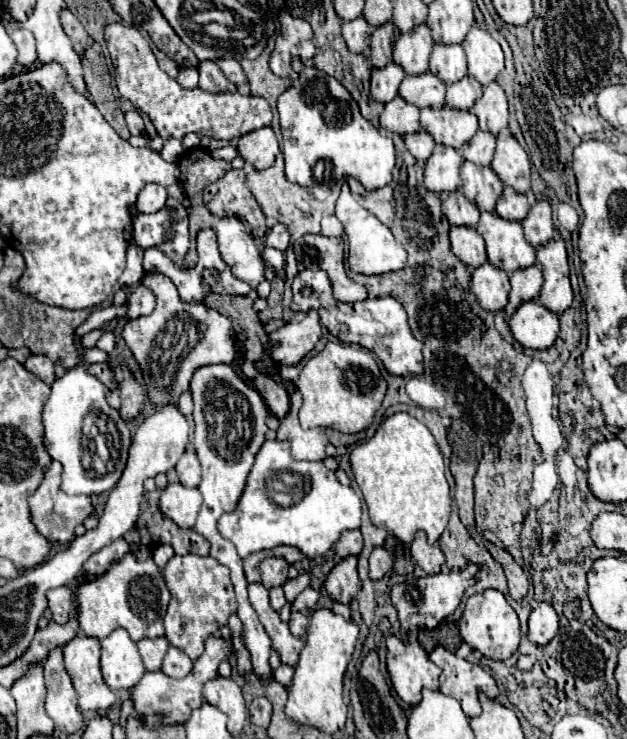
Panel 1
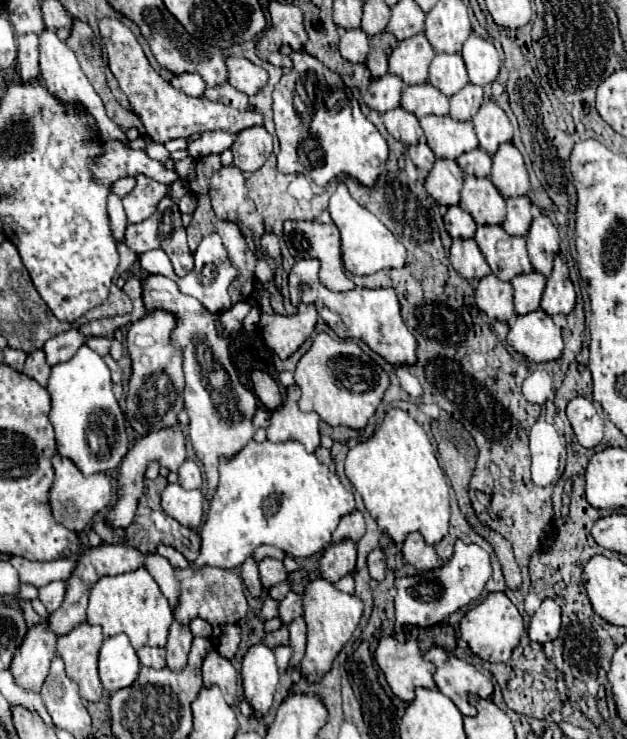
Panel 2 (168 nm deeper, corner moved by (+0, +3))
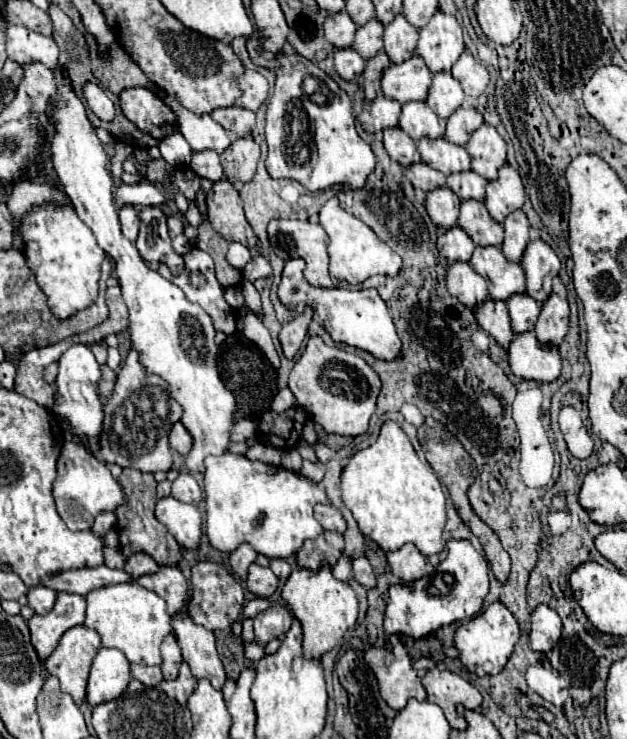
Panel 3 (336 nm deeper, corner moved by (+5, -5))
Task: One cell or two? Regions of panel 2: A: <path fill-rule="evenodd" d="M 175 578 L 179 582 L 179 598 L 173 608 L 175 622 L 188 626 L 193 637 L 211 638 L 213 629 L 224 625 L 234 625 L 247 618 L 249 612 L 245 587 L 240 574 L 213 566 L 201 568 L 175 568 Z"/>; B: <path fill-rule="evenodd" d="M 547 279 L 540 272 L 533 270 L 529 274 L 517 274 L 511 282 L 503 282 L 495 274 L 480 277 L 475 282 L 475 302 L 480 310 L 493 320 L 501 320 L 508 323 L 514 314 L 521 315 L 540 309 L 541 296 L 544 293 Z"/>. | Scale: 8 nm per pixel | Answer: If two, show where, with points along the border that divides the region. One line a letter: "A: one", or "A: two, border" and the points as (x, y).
A: two, border (189, 626), (196, 617), (200, 617), (213, 628)
B: two, border (511, 282), (512, 302), (515, 313)

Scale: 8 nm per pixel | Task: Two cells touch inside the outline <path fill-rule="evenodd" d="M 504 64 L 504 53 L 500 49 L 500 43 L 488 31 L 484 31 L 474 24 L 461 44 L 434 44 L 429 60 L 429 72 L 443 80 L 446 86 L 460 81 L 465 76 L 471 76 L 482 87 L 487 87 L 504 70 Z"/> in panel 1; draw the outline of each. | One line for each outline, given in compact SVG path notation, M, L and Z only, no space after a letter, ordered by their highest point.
M474 24L461 43L467 58L469 76L487 87L504 70L504 53L500 43L484 29Z
M434 44L429 60L429 72L443 80L446 86L469 76L467 58L461 44Z

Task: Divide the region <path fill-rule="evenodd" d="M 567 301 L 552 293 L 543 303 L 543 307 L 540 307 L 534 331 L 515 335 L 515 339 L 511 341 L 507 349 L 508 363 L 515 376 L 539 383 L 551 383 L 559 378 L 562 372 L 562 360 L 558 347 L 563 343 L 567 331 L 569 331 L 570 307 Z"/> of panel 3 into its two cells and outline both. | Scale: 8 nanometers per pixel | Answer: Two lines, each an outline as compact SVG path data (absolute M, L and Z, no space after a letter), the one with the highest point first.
M552 293L540 307L539 317L535 323L535 337L541 344L559 347L569 331L569 303Z
M534 331L515 335L507 351L511 372L523 380L551 383L561 375L558 347L539 343Z

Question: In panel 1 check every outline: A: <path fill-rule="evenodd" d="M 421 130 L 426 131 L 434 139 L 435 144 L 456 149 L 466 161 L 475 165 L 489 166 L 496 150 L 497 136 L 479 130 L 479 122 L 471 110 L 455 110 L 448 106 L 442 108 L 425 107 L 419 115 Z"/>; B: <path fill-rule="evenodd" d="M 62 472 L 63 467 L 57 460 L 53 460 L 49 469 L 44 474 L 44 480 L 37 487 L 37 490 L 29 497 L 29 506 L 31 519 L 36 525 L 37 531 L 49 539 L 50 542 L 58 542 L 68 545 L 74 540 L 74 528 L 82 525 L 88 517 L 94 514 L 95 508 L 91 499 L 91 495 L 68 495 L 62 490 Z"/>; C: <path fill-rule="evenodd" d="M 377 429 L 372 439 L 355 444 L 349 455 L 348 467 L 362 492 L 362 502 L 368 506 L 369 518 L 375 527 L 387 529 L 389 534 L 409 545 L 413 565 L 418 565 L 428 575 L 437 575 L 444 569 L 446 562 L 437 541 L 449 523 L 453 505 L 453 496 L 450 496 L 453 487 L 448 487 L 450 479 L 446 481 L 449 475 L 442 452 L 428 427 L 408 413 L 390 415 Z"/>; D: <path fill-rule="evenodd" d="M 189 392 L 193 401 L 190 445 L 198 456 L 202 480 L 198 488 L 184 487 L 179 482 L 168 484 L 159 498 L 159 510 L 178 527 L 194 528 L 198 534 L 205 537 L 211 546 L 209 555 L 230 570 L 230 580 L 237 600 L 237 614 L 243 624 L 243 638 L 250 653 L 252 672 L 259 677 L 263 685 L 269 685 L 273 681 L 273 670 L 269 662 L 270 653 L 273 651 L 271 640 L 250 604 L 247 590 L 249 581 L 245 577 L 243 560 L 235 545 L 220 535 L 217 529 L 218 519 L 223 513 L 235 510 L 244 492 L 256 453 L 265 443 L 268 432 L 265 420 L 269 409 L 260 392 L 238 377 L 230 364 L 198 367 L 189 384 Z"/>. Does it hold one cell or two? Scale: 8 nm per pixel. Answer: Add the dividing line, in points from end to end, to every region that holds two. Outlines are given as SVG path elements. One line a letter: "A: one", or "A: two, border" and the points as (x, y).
A: two, border (479, 130), (468, 141), (457, 150)
B: one
C: two, border (436, 544), (429, 543), (424, 532), (419, 530), (413, 536), (409, 545)
D: two, border (198, 488), (202, 502), (194, 527)

